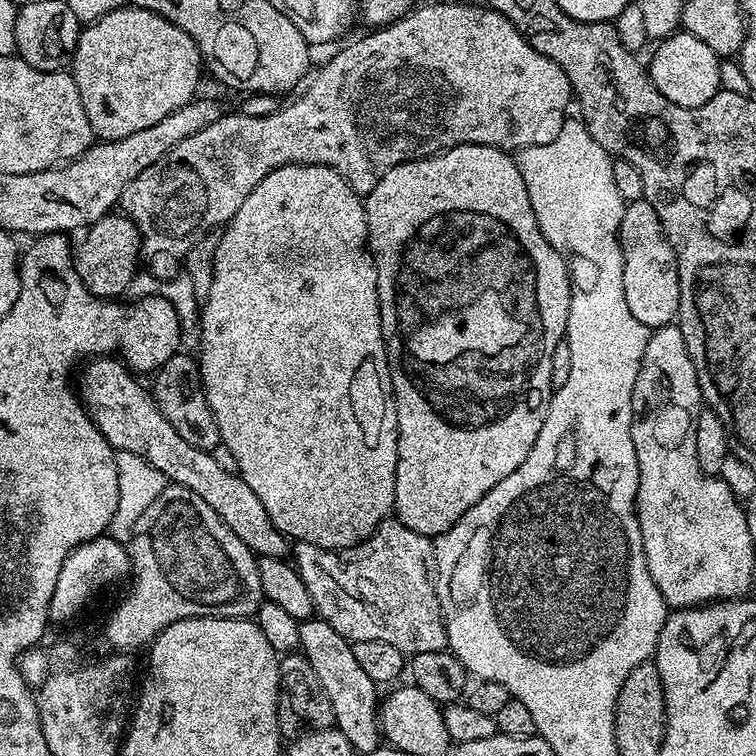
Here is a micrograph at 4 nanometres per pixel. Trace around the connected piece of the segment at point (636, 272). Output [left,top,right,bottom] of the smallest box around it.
[620,200,680,330]

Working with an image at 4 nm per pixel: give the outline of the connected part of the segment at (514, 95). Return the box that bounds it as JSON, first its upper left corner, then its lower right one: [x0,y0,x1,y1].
[275,4,574,194]

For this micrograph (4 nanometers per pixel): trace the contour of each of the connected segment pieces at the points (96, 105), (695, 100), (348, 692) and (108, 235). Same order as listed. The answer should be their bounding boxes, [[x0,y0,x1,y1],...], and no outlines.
[[70,6,200,141],[646,30,721,108],[299,618,381,754],[74,214,142,297]]

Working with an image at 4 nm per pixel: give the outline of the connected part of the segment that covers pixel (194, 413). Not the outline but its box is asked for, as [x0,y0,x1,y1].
[150,355,220,452]

